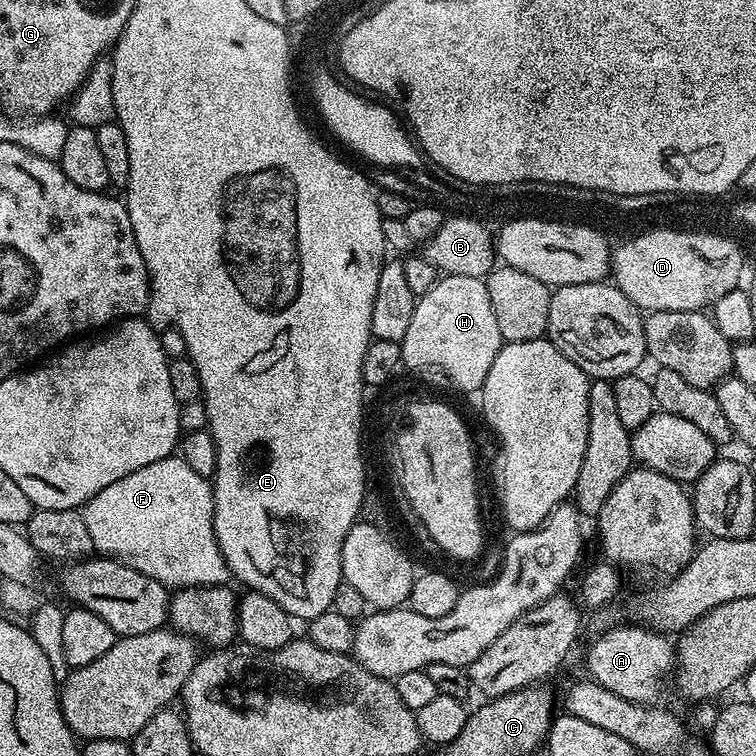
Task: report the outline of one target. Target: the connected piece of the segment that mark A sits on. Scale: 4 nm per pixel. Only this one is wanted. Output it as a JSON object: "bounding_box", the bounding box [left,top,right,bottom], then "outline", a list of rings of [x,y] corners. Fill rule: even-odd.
{"bounding_box":[587,624,678,706],"outline":[[[624,624],[621,628],[613,626],[599,633],[600,637],[588,648],[587,675],[606,686],[606,690],[614,690],[618,698],[656,706],[661,703],[664,679],[667,676],[669,679],[677,667],[678,648],[673,641],[672,644],[668,641],[665,633],[632,624]]]}

